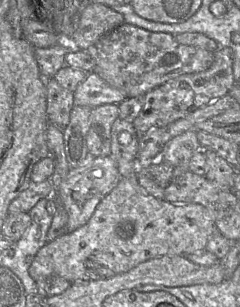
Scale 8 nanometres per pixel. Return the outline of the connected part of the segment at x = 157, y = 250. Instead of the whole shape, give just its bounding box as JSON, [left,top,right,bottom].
[28,118,216,283]

